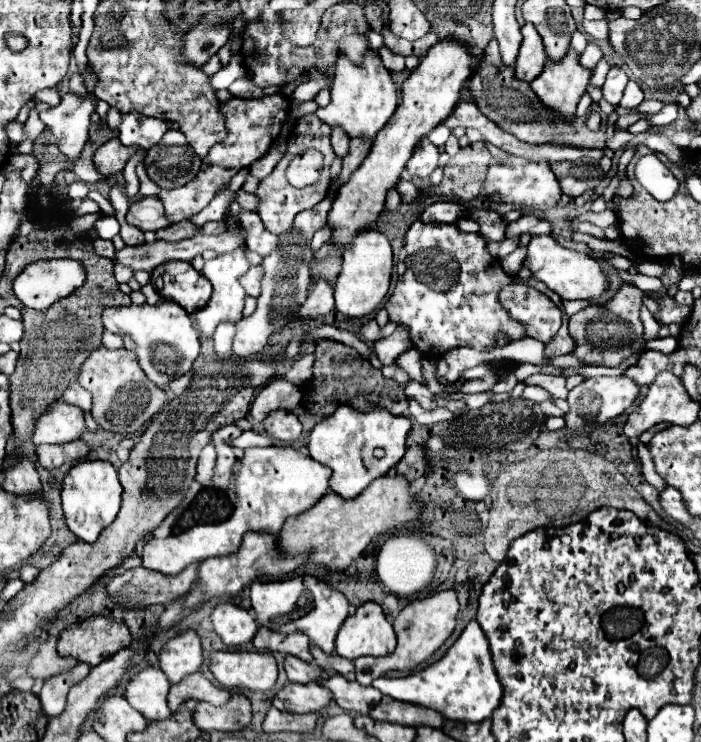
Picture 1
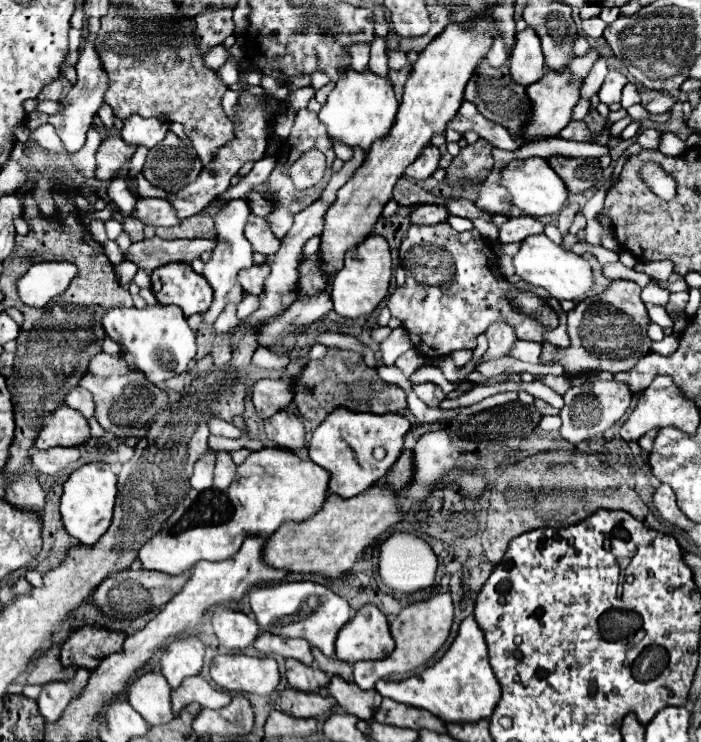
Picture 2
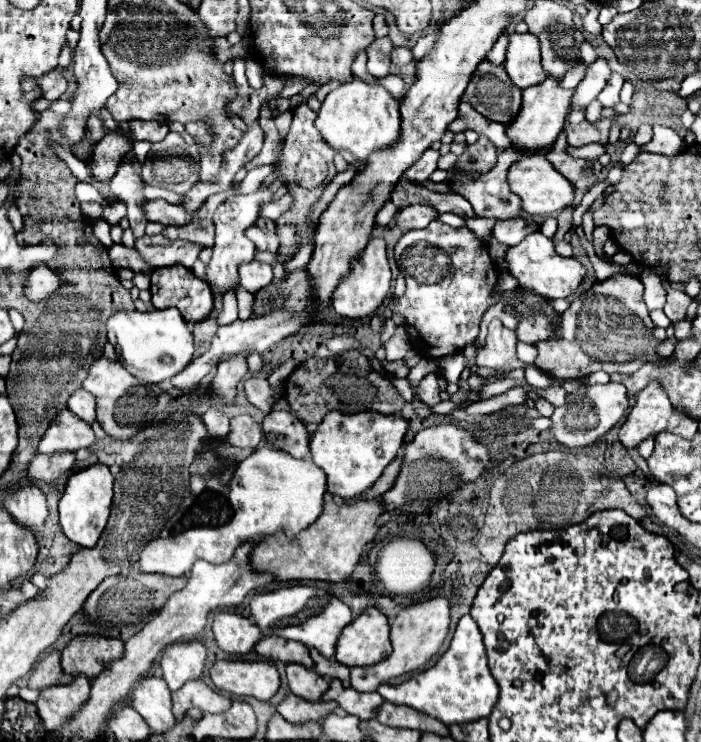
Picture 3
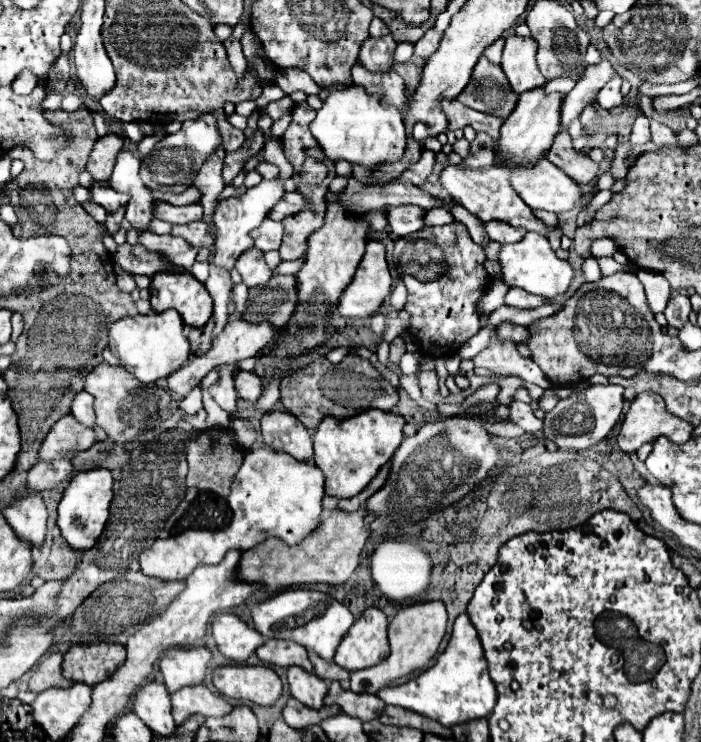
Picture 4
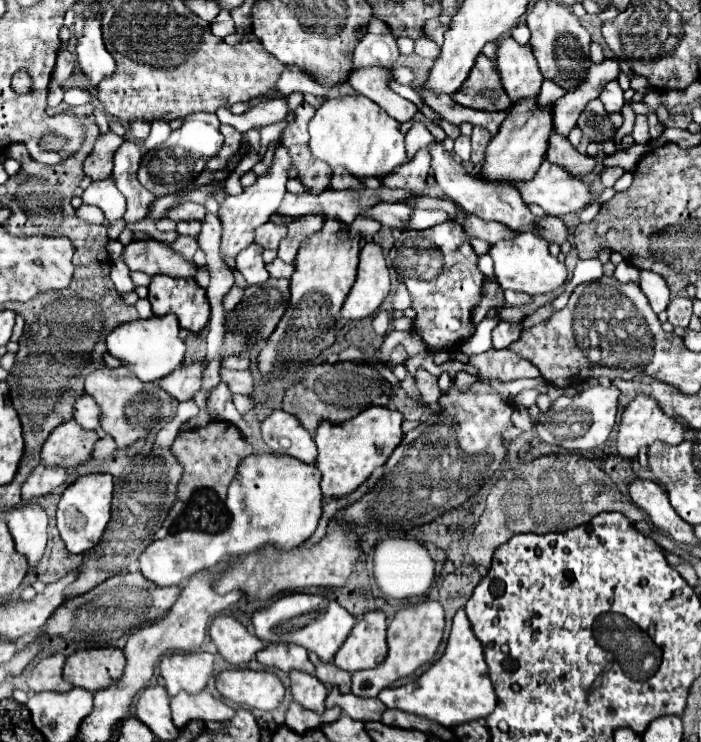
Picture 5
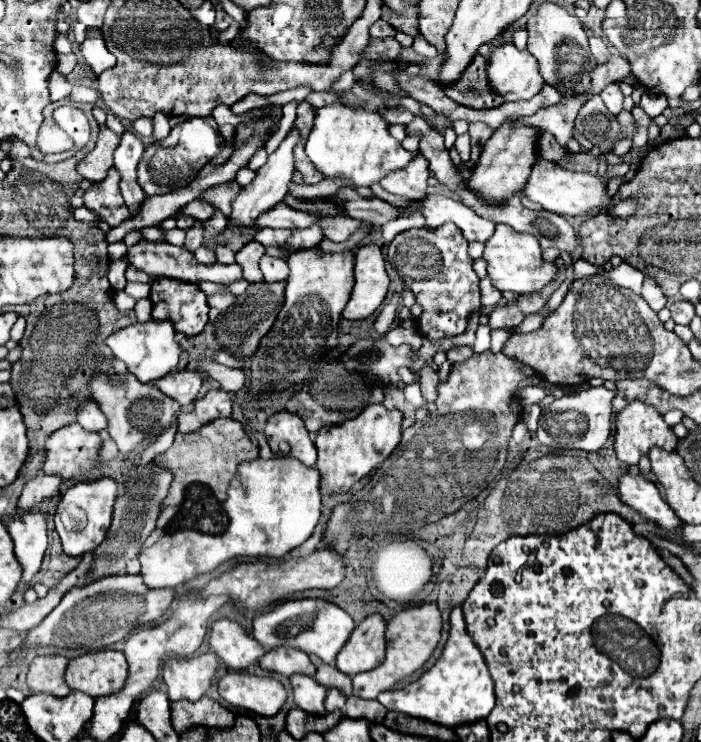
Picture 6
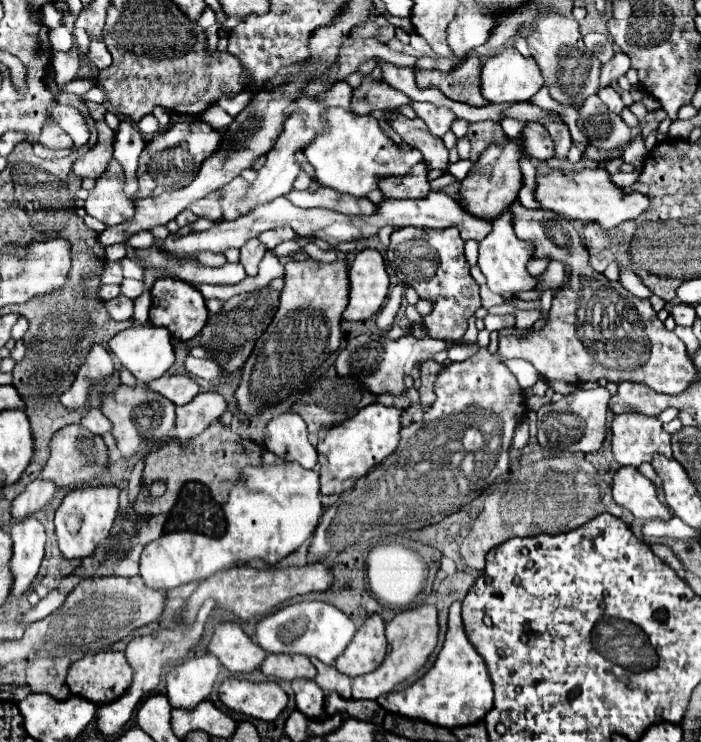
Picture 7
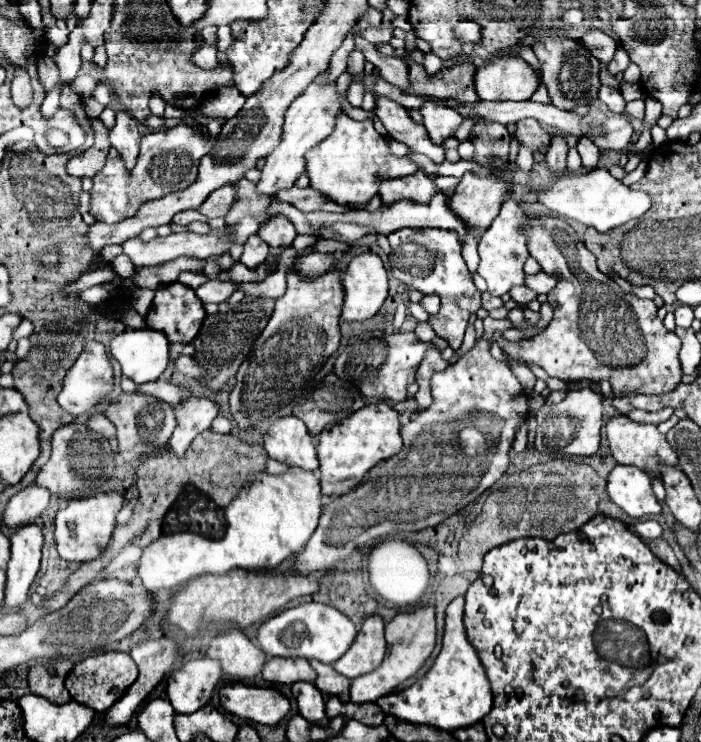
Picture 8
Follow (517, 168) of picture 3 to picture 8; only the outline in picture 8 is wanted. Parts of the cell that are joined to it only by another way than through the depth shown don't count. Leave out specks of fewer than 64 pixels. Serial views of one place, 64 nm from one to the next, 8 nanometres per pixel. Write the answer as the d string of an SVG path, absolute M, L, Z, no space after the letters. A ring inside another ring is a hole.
M594 168L594 170L588 170L586 174L568 172L564 176L554 178L550 182L550 186L540 190L538 202L542 202L548 210L552 210L564 218L570 218L584 226L592 226L598 232L608 232L616 226L636 220L650 208L650 196L646 192L624 186L604 168Z

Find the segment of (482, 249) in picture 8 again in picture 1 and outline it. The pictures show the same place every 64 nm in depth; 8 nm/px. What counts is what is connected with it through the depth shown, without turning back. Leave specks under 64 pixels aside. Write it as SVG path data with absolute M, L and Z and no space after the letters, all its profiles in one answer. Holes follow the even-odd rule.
M532 236L524 266L534 272L534 278L542 280L550 290L558 292L562 300L600 300L610 288L610 280L606 278L596 258L584 252L564 248L554 240L554 236Z

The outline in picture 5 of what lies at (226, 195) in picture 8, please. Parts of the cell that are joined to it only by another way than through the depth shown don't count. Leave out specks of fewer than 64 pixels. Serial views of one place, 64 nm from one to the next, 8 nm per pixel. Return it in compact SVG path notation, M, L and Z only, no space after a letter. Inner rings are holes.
M186 202L186 204L176 204L176 208L172 208L172 212L168 212L166 218L174 220L174 222L182 222L182 220L204 220L204 206L202 204L192 204L192 202Z

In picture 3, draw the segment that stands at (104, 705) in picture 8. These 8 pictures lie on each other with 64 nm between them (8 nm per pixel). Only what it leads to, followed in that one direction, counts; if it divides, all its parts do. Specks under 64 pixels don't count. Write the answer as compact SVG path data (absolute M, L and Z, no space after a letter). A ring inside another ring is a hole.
M84 634L72 638L62 650L62 668L72 676L86 674L88 678L94 678L112 658L120 658L122 654L124 642L120 638Z

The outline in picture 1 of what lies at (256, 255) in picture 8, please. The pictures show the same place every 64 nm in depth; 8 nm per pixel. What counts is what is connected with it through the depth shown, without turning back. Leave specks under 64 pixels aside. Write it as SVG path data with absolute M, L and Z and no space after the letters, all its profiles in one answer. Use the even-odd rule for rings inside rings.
M252 266L242 278L240 278L240 284L244 286L246 294L248 296L258 296L260 294L260 282L262 282L262 276L264 276L264 268L262 266Z

